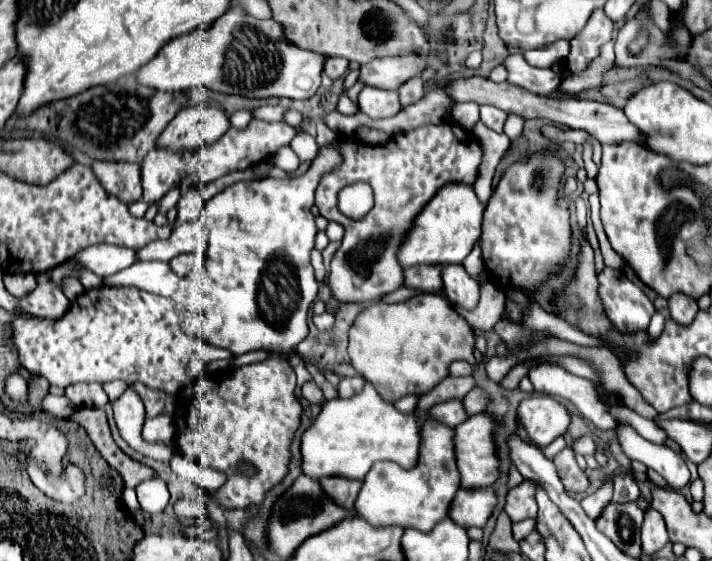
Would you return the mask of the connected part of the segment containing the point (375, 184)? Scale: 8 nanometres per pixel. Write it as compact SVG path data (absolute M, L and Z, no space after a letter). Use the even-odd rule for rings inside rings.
M458 124L420 126L406 134L392 136L386 144L370 146L352 138L338 142L342 162L322 174L316 188L316 206L326 220L344 226L342 246L330 262L328 286L336 300L342 302L376 302L394 292L404 282L404 268L396 258L400 242L412 230L420 208L448 182L474 184L482 150L476 138ZM354 182L366 182L374 190L374 208L360 220L352 220L338 210L338 192Z

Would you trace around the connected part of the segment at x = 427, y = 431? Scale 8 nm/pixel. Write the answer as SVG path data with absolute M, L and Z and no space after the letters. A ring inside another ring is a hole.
M428 420L422 426L422 444L418 464L410 470L404 470L396 464L376 462L356 500L356 512L362 518L368 518L372 526L402 526L418 528L422 532L432 530L440 520L448 516L450 504L460 488L460 472L454 456L454 430Z

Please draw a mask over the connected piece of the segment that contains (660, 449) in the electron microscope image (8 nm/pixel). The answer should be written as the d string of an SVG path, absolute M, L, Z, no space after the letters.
M622 424L618 428L618 440L620 440L624 452L628 454L628 458L644 462L648 468L656 470L660 476L666 478L670 488L680 490L690 482L690 470L688 470L684 458L680 454L672 452L670 448L644 440L628 424Z

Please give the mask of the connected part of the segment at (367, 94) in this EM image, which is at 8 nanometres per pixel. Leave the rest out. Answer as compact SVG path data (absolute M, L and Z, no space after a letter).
M366 86L358 96L358 106L370 118L390 118L402 110L396 90Z

